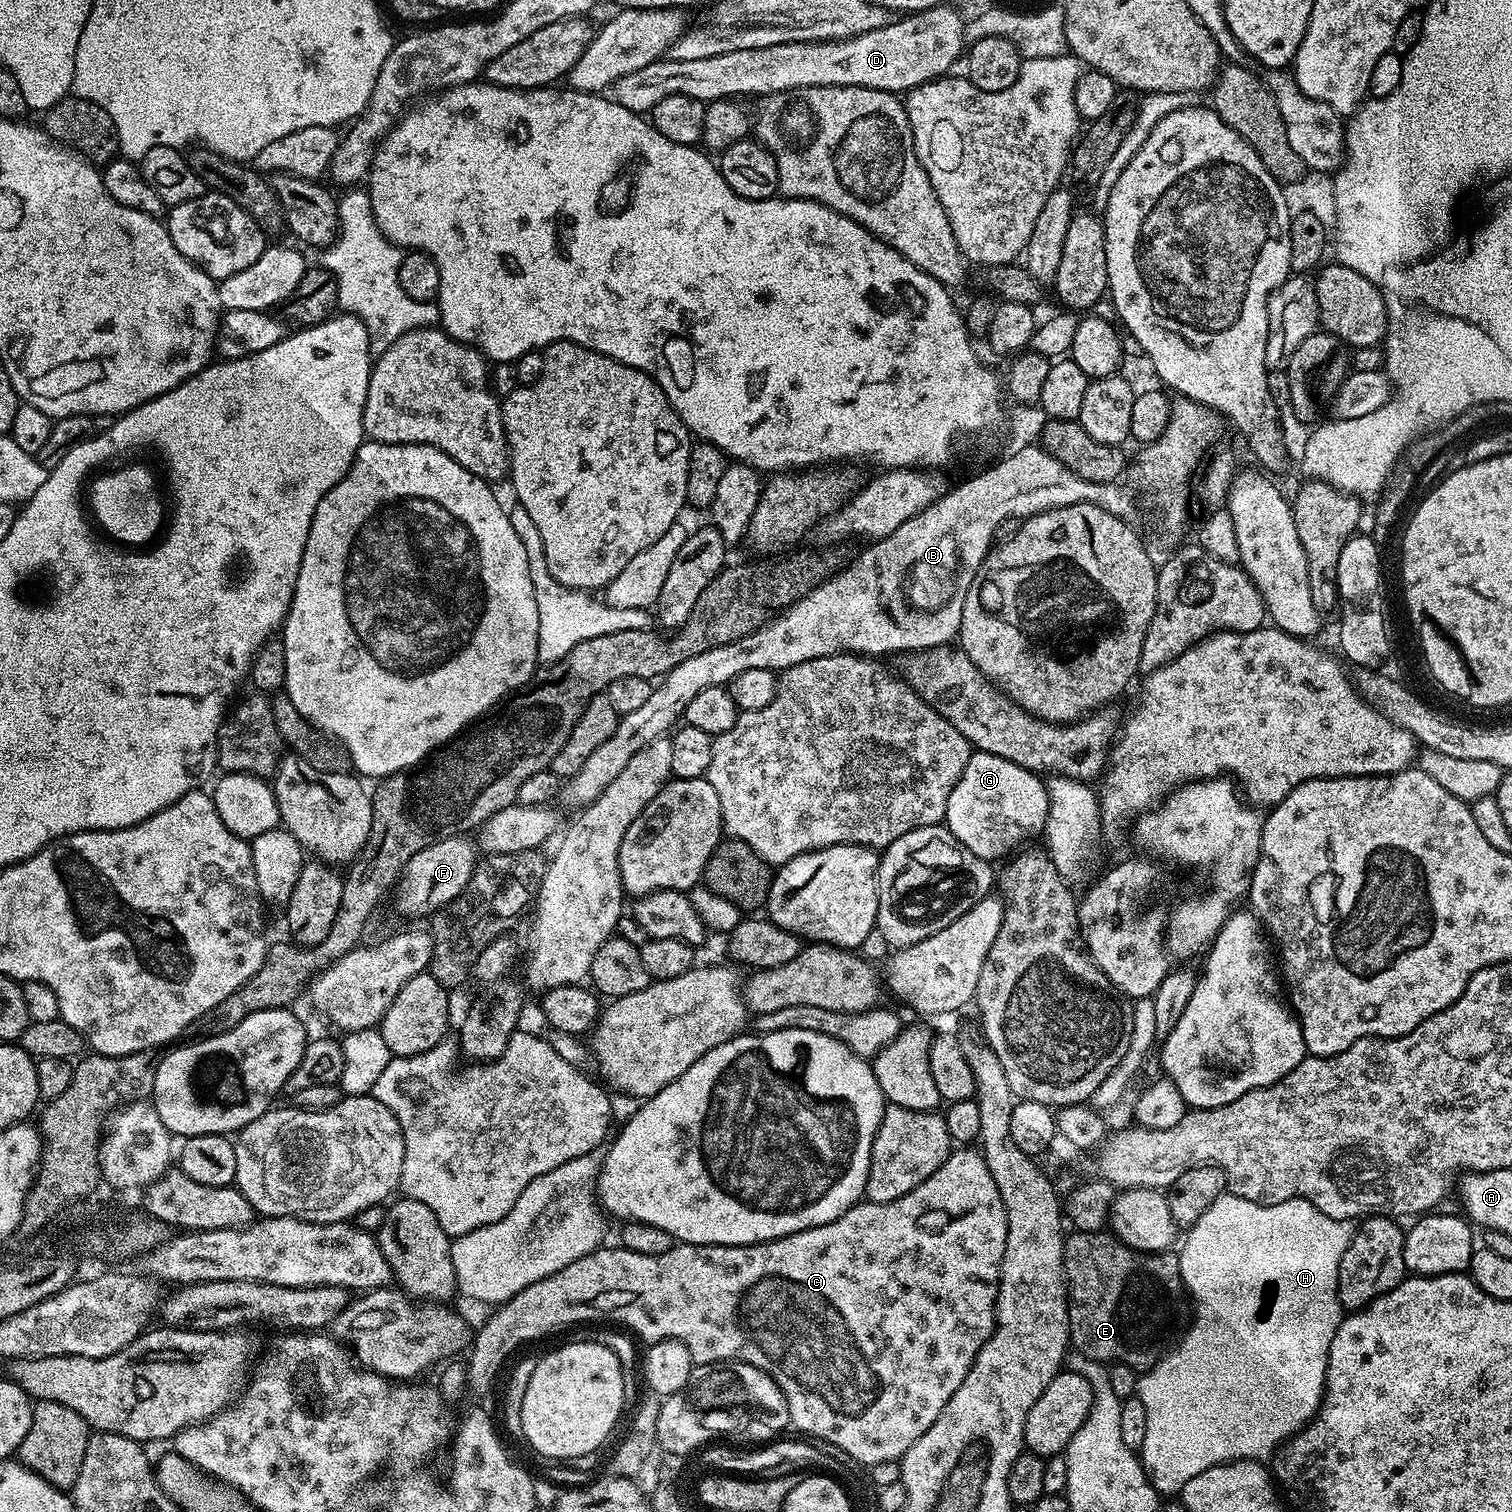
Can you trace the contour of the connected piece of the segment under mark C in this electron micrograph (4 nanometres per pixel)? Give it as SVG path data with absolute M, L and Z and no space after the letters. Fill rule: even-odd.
M960 1146L949 1156L948 1161L926 1182L914 1186L902 1198L894 1202L857 1202L843 1212L834 1222L807 1228L777 1240L763 1244L682 1244L673 1243L670 1250L662 1254L638 1254L623 1246L595 1248L590 1254L570 1262L563 1270L549 1278L542 1278L534 1285L524 1287L514 1298L499 1305L494 1313L475 1331L470 1358L467 1357L468 1386L473 1393L484 1392L496 1380L506 1358L520 1345L538 1340L558 1328L570 1324L580 1324L583 1320L613 1320L625 1324L632 1332L637 1332L644 1342L657 1340L677 1340L690 1350L693 1365L740 1361L749 1363L772 1376L774 1382L785 1395L789 1404L791 1427L797 1428L808 1438L825 1440L840 1452L845 1452L852 1460L871 1466L876 1463L899 1461L901 1456L934 1426L938 1414L954 1398L954 1390L966 1382L966 1374L974 1366L982 1346L992 1337L996 1329L996 1299L1000 1289L1000 1267L1002 1254L1006 1250L1006 1206L1000 1197L998 1186L986 1166L983 1155L975 1147Z

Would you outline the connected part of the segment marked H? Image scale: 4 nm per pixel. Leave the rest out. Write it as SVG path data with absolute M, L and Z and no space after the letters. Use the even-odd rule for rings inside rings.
M1231 1194L1220 1196L1218 1202L1214 1202L1214 1206L1210 1206L1210 1210L1206 1210L1206 1214L1202 1214L1202 1218L1198 1218L1198 1222L1187 1229L1185 1236L1188 1237L1185 1238L1184 1245L1183 1240L1179 1245L1178 1255L1180 1277L1184 1280L1189 1297L1194 1301L1194 1319L1179 1343L1136 1381L1136 1396L1148 1413L1148 1433L1138 1455L1148 1480L1157 1493L1179 1494L1186 1482L1194 1478L1194 1474L1202 1474L1202 1470L1210 1470L1210 1466L1215 1464L1227 1464L1229 1460L1260 1460L1263 1452L1271 1453L1277 1446L1295 1436L1320 1411L1320 1401L1324 1399L1330 1342L1334 1342L1334 1334L1338 1334L1342 1319L1340 1299L1336 1293L1338 1270L1342 1266L1342 1254L1346 1254L1346 1246L1350 1246L1356 1230L1357 1225L1353 1221L1330 1218L1330 1214L1322 1214L1318 1206L1303 1198L1266 1204Z

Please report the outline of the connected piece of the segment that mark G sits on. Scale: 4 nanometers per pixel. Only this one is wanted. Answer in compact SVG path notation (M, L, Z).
M973 751L970 762L966 762L966 770L962 770L962 778L958 778L954 790L950 790L943 819L950 834L954 834L970 854L989 862L1015 853L1023 840L1039 837L1047 822L1048 789L1045 781L1037 773L1006 758L977 751Z

